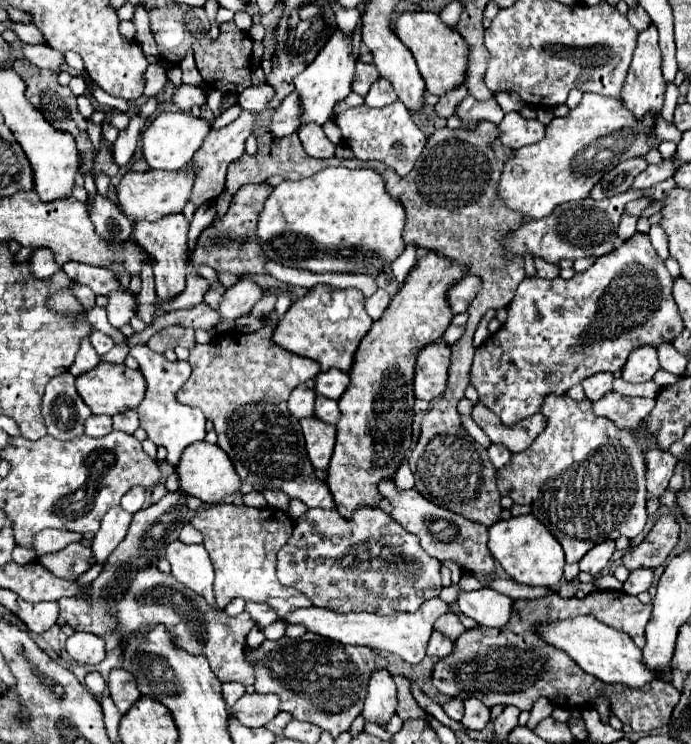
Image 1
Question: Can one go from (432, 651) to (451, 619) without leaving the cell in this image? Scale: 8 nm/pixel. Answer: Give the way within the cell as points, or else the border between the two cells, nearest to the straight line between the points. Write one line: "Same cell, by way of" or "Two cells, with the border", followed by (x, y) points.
Two cells, with the border (433, 630), (443, 633), (444, 637), (451, 639), (453, 644)

